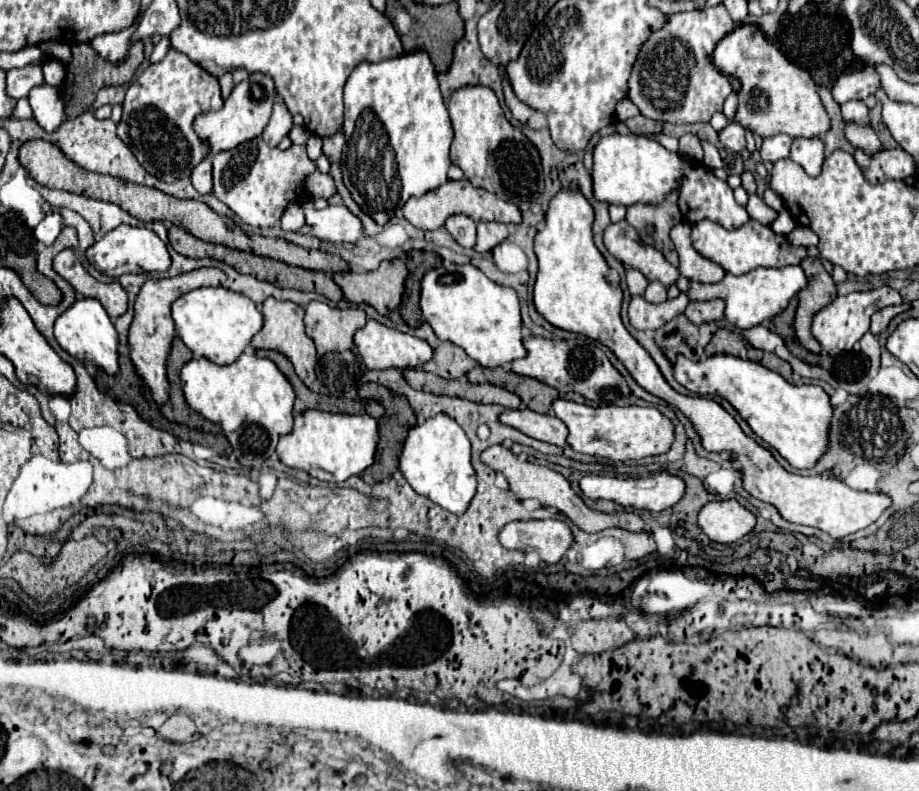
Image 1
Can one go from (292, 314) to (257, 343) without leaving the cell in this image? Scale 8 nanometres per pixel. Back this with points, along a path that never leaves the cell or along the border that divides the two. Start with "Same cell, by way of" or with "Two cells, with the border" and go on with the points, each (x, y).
Same cell, by way of (274, 332)

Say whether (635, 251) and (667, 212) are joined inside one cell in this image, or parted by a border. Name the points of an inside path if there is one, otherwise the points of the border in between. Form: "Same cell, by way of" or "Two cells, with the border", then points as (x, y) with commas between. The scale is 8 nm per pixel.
Two cells, with the border (626, 219), (635, 228), (644, 245), (656, 248), (663, 254), (667, 262), (678, 267)

